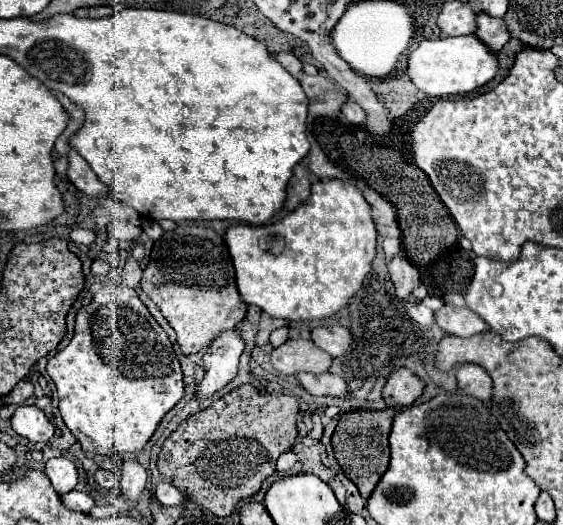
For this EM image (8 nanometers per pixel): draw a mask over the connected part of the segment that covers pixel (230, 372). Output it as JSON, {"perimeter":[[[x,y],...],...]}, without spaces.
{"perimeter":[[[236,329],[226,331],[212,341],[204,355],[204,377],[196,387],[196,397],[200,401],[212,397],[222,387],[232,383],[238,373],[238,359],[242,355],[242,349],[244,341]]]}

